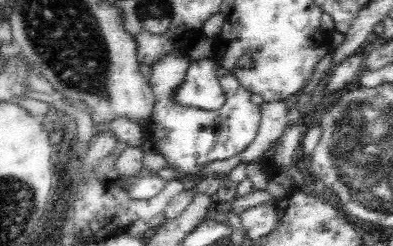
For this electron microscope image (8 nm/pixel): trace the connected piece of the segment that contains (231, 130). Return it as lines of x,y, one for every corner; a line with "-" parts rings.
172,51
162,61
152,65
148,75
149,84
153,93
153,109
150,117
149,145
158,150
176,170
186,174
199,174
206,163
224,161
235,157
244,151
248,144
256,137
259,128
260,106
259,101
237,82
237,79
219,65
216,70
216,79
221,85
225,102
215,110
202,110
194,107
182,107
171,101
171,93
182,81
190,62
189,52

